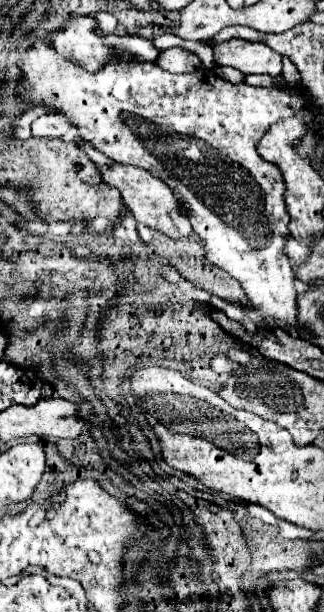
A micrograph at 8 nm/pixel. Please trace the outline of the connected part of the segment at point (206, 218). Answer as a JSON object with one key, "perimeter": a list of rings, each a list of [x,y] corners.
{"perimeter":[[[36,38],[30,48],[26,50],[24,56],[20,56],[18,60],[18,68],[20,68],[20,74],[22,74],[22,84],[24,88],[20,90],[20,100],[18,104],[26,104],[28,108],[36,108],[36,106],[44,106],[44,108],[50,108],[54,110],[56,114],[64,114],[66,120],[78,128],[78,134],[80,134],[80,140],[92,144],[98,152],[102,152],[104,156],[108,156],[112,162],[120,162],[120,164],[132,164],[132,166],[138,166],[138,168],[146,168],[152,176],[160,178],[162,182],[166,182],[170,186],[170,190],[174,192],[178,204],[180,204],[180,212],[190,220],[192,224],[192,230],[194,234],[204,242],[204,252],[206,252],[206,260],[222,270],[226,270],[232,278],[236,278],[244,292],[248,294],[248,300],[252,304],[252,308],[262,316],[262,322],[266,326],[282,326],[284,330],[288,330],[290,334],[296,334],[300,332],[300,336],[306,336],[306,332],[302,332],[298,328],[298,324],[294,322],[296,320],[296,288],[294,288],[294,274],[292,274],[292,262],[286,258],[286,254],[282,252],[282,244],[286,242],[286,236],[288,236],[288,212],[286,212],[286,206],[284,206],[284,180],[278,172],[278,168],[266,160],[262,160],[256,152],[256,142],[266,134],[266,128],[270,128],[270,124],[282,120],[282,118],[288,118],[288,94],[282,92],[282,90],[276,90],[276,88],[256,88],[256,86],[246,86],[246,84],[226,84],[222,78],[214,76],[212,70],[196,70],[196,72],[190,72],[190,74],[172,74],[172,72],[166,72],[162,70],[156,62],[124,62],[122,58],[116,60],[118,54],[112,54],[112,60],[108,60],[104,66],[100,66],[100,70],[96,72],[88,72],[84,66],[76,64],[76,60],[72,56],[64,56],[60,52],[56,52],[56,48],[48,42],[48,40],[42,40],[42,38]]]}

